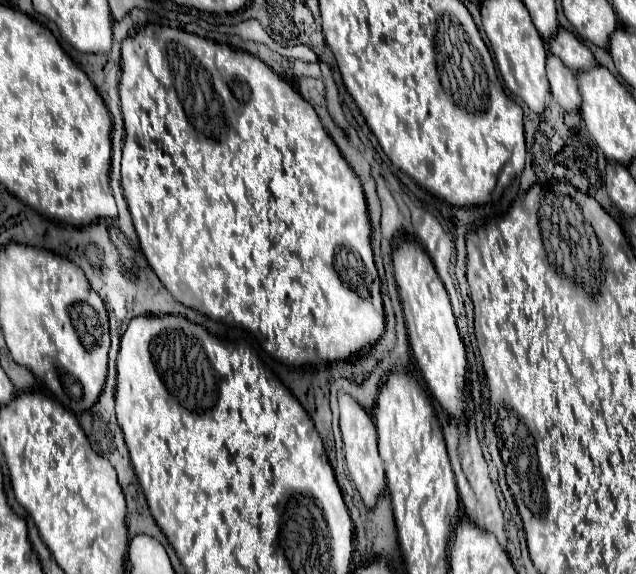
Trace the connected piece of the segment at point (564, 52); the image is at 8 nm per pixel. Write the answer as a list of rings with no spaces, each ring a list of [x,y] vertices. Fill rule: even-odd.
[[[560,28],[556,32],[556,36],[548,42],[548,50],[552,54],[556,54],[574,72],[582,72],[582,70],[592,68],[596,64],[590,48],[564,28]]]

